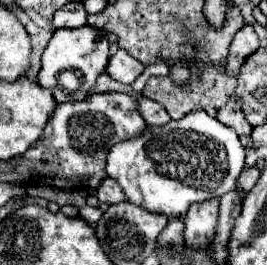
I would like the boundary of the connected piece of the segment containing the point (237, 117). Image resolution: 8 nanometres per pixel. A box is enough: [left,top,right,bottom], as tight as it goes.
[217,101,251,135]

